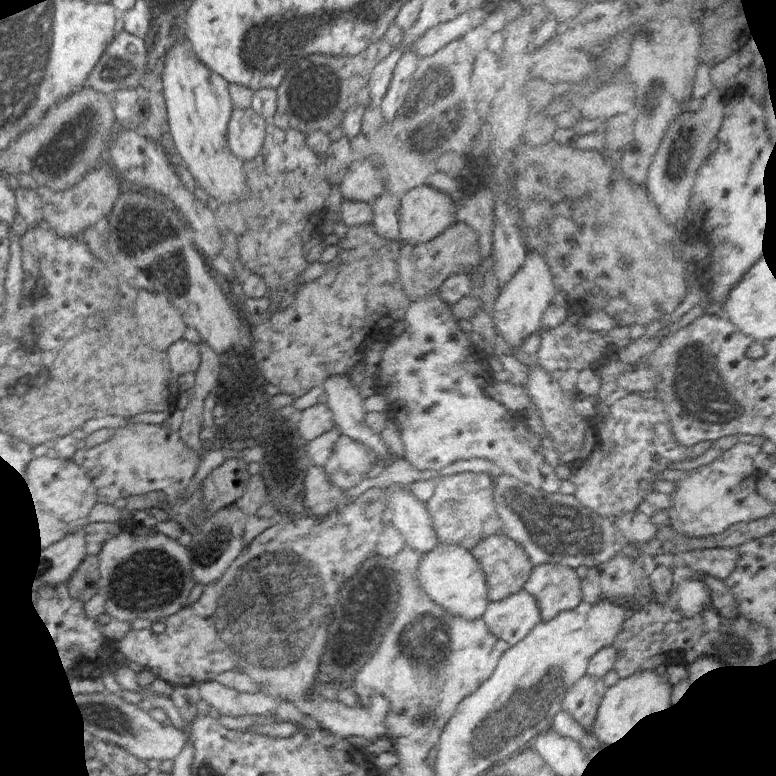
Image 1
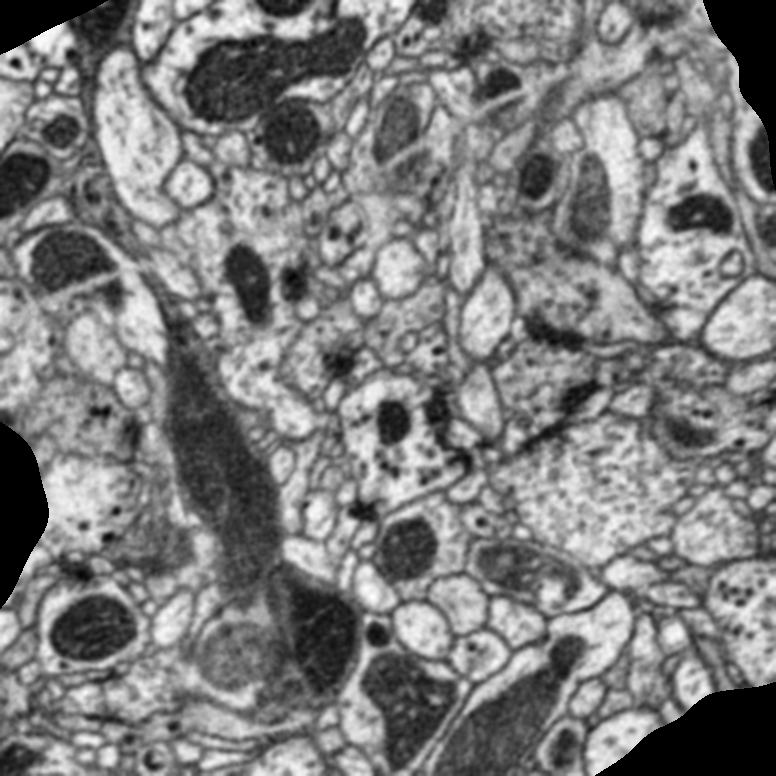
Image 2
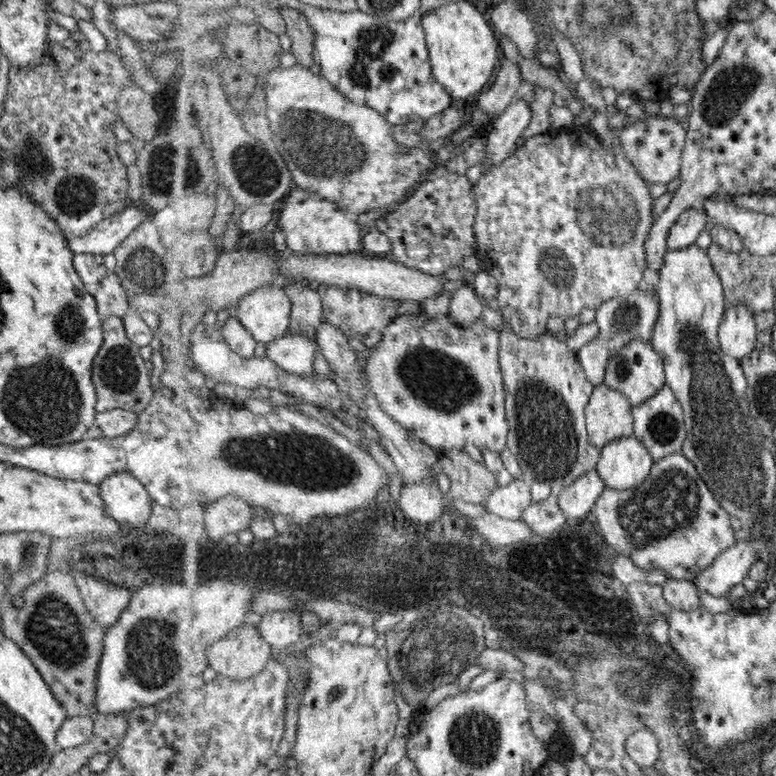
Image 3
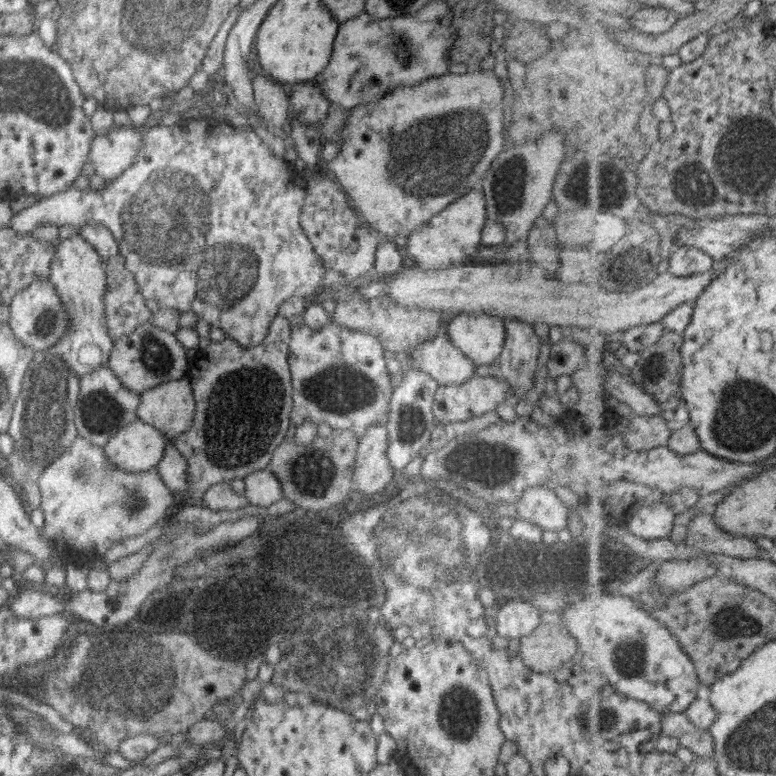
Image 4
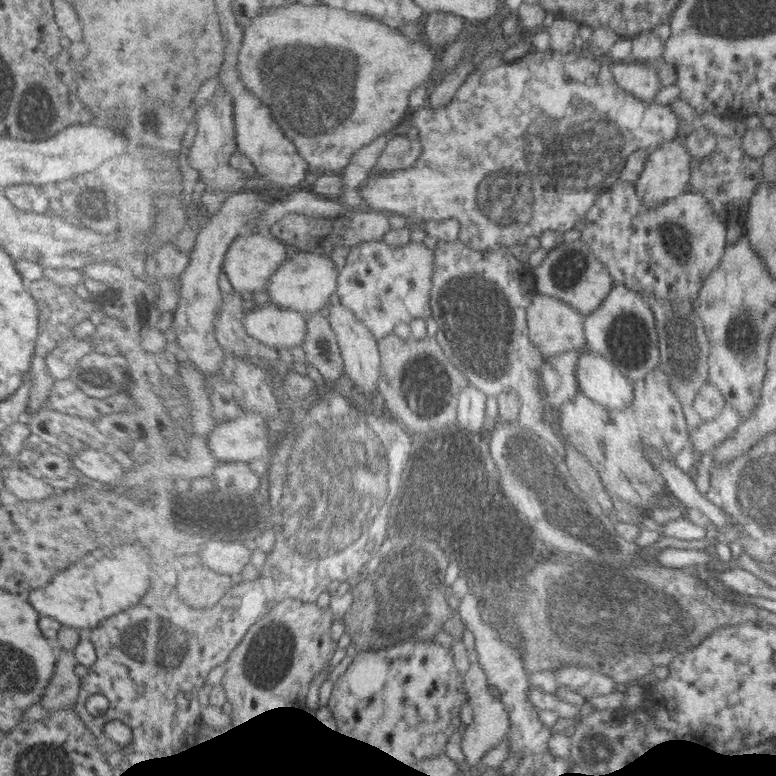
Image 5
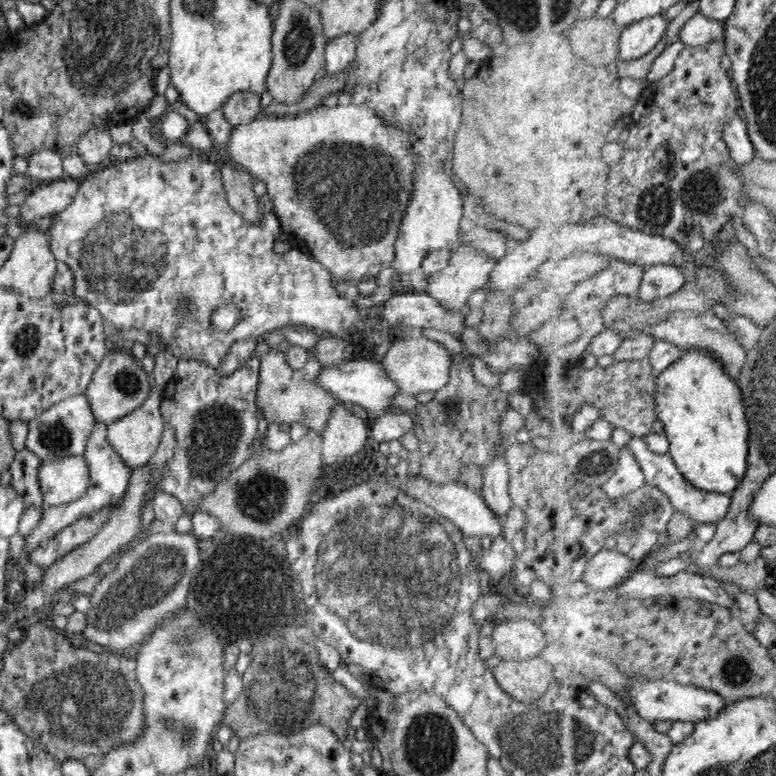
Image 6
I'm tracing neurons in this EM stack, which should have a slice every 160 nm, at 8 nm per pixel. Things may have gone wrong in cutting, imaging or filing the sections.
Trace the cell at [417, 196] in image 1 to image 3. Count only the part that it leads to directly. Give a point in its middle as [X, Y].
[266, 313]

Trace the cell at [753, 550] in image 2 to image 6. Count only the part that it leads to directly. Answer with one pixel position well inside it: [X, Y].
[46, 199]

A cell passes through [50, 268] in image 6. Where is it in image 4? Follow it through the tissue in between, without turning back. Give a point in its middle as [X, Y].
[41, 416]

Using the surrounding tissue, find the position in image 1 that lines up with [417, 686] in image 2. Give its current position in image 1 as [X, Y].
[455, 651]

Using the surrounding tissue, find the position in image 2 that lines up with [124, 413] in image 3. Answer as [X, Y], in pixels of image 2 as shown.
[253, 163]

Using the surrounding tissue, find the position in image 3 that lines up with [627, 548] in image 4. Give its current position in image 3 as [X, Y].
[154, 542]

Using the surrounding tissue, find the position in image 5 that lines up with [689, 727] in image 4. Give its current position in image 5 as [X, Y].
[62, 642]

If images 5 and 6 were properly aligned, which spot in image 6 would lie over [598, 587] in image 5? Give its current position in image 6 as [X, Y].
[100, 681]

